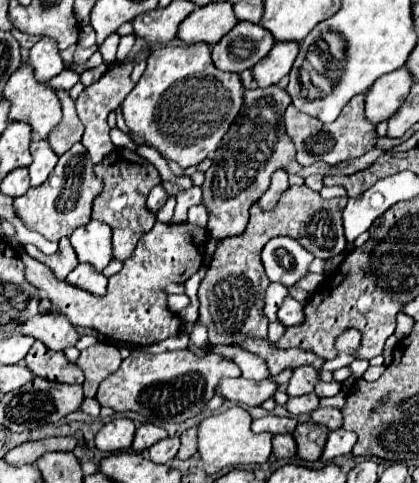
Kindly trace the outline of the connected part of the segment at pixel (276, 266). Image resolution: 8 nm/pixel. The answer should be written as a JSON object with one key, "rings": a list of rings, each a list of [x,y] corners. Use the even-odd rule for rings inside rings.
{"rings":[[[283,236],[271,238],[265,244],[261,252],[261,262],[271,282],[279,282],[289,288],[307,274],[313,256],[297,240]]]}

